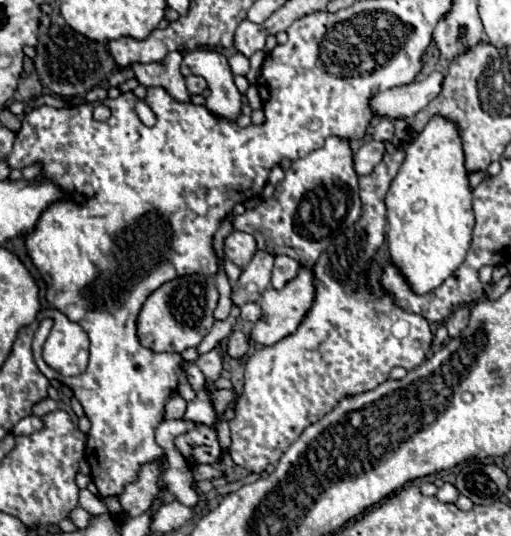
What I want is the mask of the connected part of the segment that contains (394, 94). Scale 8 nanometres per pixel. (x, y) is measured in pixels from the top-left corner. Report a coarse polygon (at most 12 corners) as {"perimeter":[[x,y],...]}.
{"perimeter":[[440,72],[370,100],[374,116],[414,118],[440,94]]}

